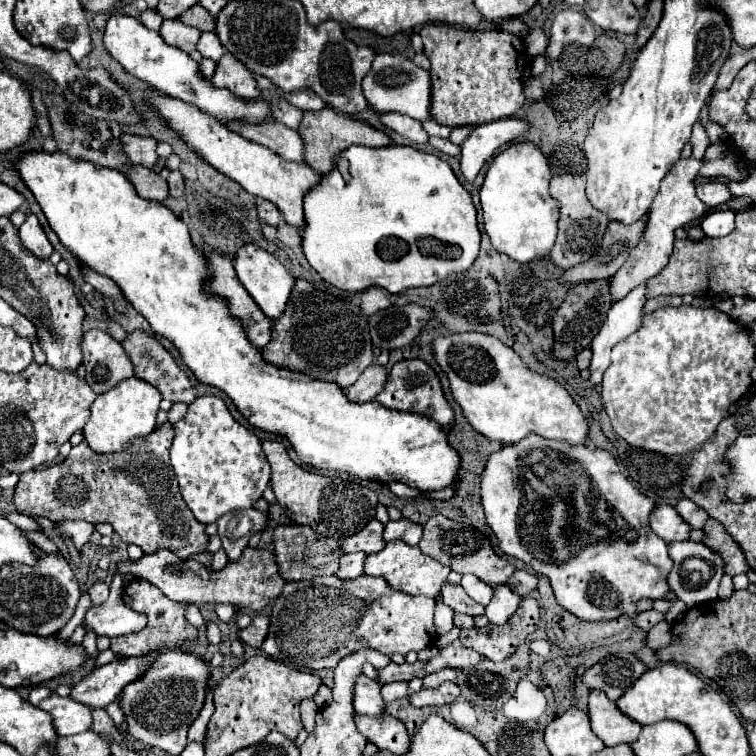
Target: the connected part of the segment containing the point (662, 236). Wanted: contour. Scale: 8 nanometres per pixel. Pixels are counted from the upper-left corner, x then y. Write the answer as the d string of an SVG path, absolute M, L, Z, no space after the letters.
M694 156L690 158L682 158L678 164L674 164L674 168L670 170L670 176L666 176L666 180L660 186L658 196L654 198L654 204L650 208L644 232L640 242L636 244L636 248L630 252L630 256L626 258L626 262L622 264L622 268L612 276L610 280L610 300L622 300L630 290L634 290L636 286L648 282L652 276L660 274L664 270L664 266L668 264L668 258L672 254L672 244L674 244L674 230L678 226L684 226L688 222L692 222L694 218L700 218L702 214L706 214L706 204L702 204L694 192L694 180L700 174L704 160L698 160Z

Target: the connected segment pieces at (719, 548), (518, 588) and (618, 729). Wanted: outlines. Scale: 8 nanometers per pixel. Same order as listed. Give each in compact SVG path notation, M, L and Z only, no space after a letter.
M708 518L702 532L704 532L702 544L708 546L714 554L724 556L724 558L742 558L740 546L732 540L732 536L724 530L724 526L718 520Z
M516 570L516 572L510 576L510 580L508 580L506 584L510 586L510 590L512 590L512 592L516 592L516 594L524 596L524 594L528 594L530 590L536 590L538 578L536 578L534 574L526 572L526 570Z
M590 690L588 716L592 730L606 746L616 746L622 742L632 744L642 728L638 722L622 714L616 702L608 700L608 696L602 690Z

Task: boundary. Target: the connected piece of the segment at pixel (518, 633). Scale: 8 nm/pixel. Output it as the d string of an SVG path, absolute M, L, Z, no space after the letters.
M524 598L514 616L506 624L466 628L460 632L460 642L468 648L474 648L492 662L502 662L506 660L506 656L514 654L520 640L524 640L530 632L536 630L538 618L540 618L538 602L534 598Z

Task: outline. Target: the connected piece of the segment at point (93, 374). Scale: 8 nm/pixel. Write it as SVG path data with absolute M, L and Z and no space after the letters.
M102 330L84 332L82 352L86 382L96 394L104 394L112 390L118 382L134 376L134 366L122 344Z

